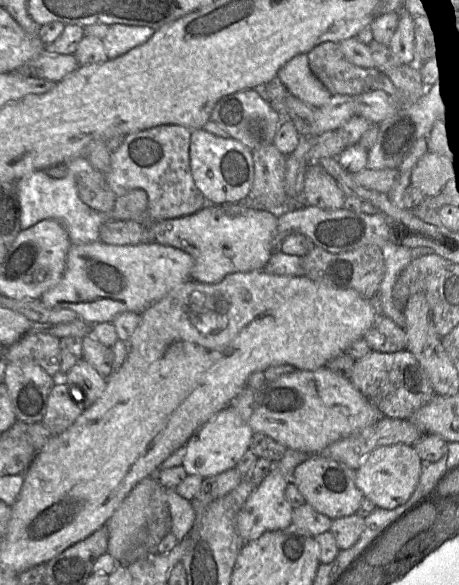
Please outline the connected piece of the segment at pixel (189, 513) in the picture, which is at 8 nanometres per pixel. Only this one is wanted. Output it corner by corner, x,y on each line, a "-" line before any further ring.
168,488
170,531
178,541
187,537
196,520
196,512
190,500
180,496
175,488

